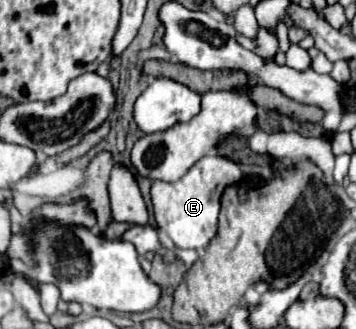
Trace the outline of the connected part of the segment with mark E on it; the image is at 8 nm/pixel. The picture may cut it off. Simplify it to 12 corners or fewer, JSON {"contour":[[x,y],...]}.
{"contour":[[207,155],[153,181],[153,215],[179,249],[207,249],[221,195],[265,177]]}

